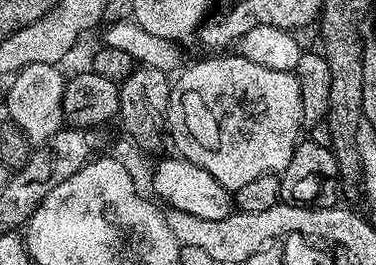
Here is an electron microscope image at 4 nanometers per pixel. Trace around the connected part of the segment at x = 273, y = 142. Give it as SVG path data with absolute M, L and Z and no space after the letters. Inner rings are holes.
M235 52L207 56L204 62L195 62L185 70L178 75L179 82L177 78L174 83L165 115L169 142L179 149L176 150L178 157L197 164L197 168L205 168L205 172L209 172L209 176L213 176L217 184L232 192L257 180L257 176L282 175L289 160L293 160L295 147L301 141L299 130L304 129L301 88L294 73L261 68L261 64L253 64L253 60L245 60Z

